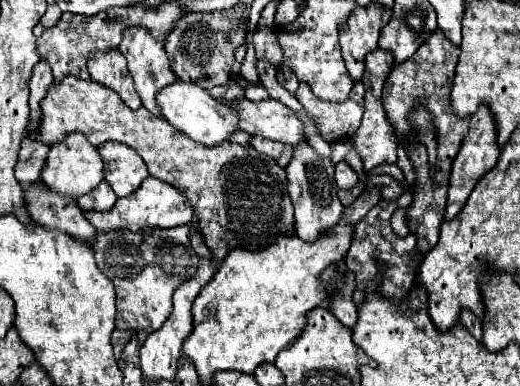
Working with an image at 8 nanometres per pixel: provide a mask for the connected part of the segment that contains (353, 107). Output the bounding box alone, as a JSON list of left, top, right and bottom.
[294,82,364,142]

